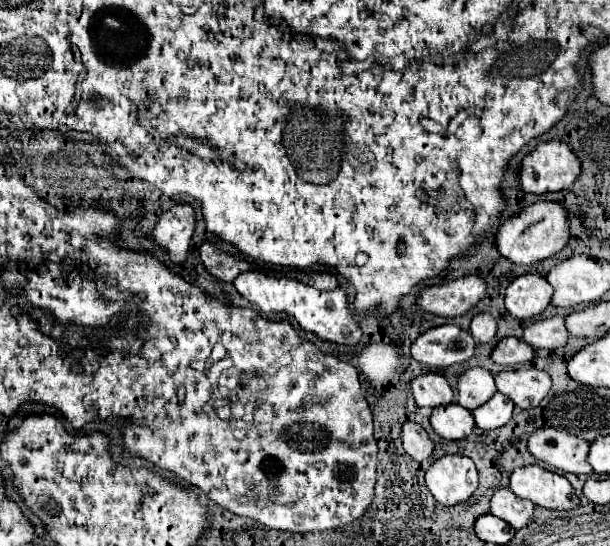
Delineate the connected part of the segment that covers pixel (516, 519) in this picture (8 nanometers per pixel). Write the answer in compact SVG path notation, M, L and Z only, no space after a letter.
M500 489L492 495L490 513L504 519L510 527L520 529L532 519L534 505L532 505L532 501L524 501L524 499L516 497L510 489Z

